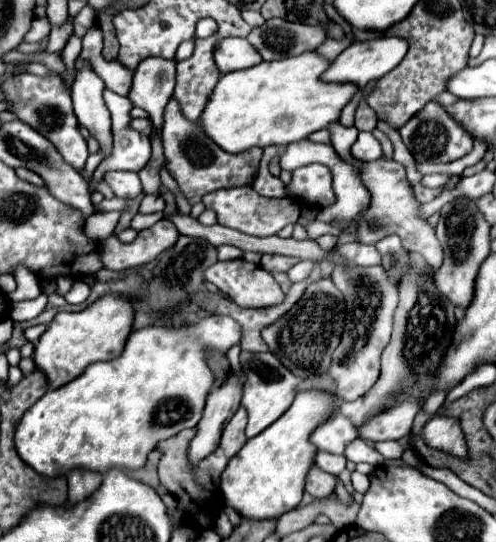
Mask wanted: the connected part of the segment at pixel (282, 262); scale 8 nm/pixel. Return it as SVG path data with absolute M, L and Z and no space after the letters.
M263 255L261 259L261 267L269 273L287 273L295 263L299 263L299 259L291 259L285 255Z

